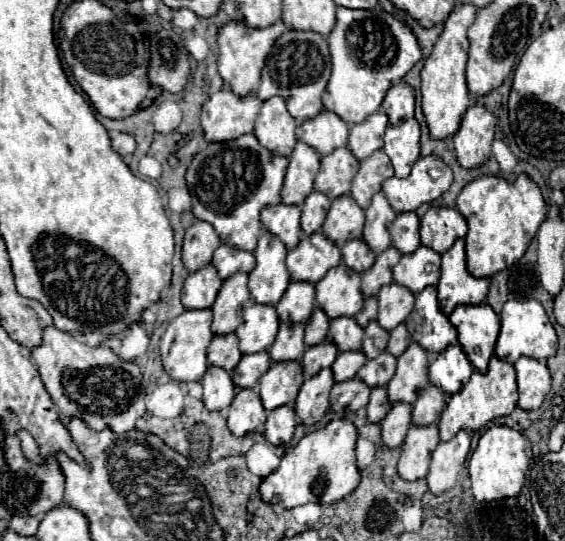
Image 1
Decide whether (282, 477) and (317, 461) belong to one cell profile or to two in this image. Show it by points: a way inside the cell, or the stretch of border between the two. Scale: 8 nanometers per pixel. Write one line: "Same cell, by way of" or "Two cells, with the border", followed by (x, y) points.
Same cell, by way of (298, 473)

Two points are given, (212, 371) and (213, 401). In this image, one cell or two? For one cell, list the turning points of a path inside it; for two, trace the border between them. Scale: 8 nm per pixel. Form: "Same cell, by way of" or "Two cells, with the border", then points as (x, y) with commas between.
Same cell, by way of (221, 394)

